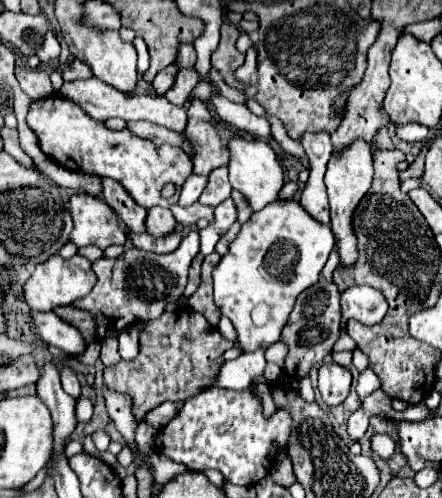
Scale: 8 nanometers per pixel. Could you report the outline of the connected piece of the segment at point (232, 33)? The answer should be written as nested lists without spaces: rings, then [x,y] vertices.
[[[230,22],[222,24],[222,40],[218,44],[218,50],[212,52],[212,68],[216,68],[222,74],[228,86],[244,92],[246,86],[236,78],[236,70],[244,64],[244,54],[236,50],[238,36],[240,36],[240,30],[234,24]]]

